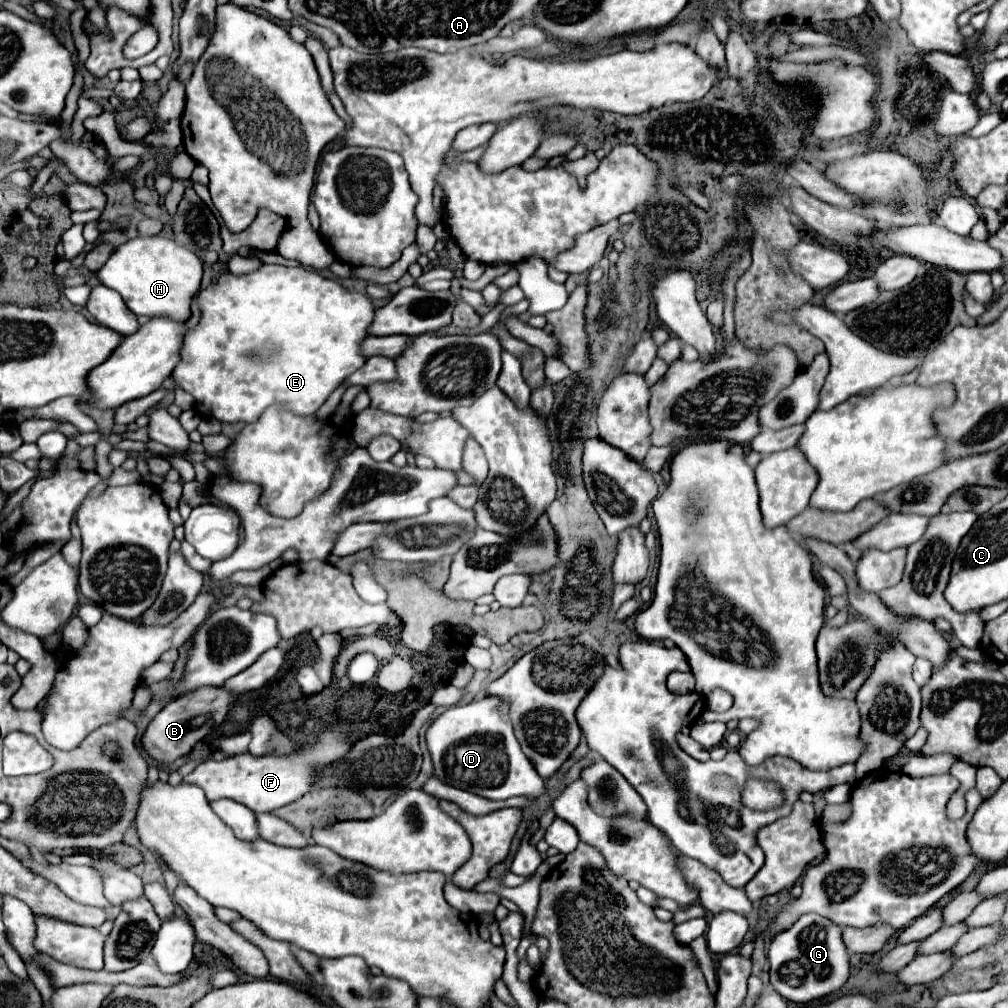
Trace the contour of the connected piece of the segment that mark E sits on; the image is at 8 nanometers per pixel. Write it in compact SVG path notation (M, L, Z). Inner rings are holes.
M264 264L260 266L260 270L254 270L252 274L222 274L218 278L216 284L210 284L208 288L200 290L196 296L196 302L200 306L200 322L188 330L186 338L184 338L184 346L182 346L182 360L178 364L178 368L174 368L174 380L180 388L184 388L186 392L190 392L196 400L196 410L198 414L202 414L204 418L216 418L220 422L256 422L262 414L262 410L266 410L272 404L288 404L292 412L296 414L314 414L324 402L326 398L352 374L356 372L360 366L364 366L366 356L362 356L362 342L368 336L368 326L372 324L374 318L374 304L366 294L360 292L350 292L348 288L344 288L338 280L330 280L320 276L314 270L308 268L288 268L288 266L276 266L276 264Z

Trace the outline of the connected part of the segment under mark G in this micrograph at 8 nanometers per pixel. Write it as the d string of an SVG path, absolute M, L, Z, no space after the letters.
M802 914L788 930L780 932L770 944L768 960L772 964L770 984L782 998L792 1000L792 1002L810 1002L814 998L822 998L822 996L838 990L850 976L850 956L842 942L842 928L832 924L830 918L824 918L820 914Z

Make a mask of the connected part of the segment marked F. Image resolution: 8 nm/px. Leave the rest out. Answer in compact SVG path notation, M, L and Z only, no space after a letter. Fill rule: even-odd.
M326 730L316 738L316 742L302 744L290 754L264 756L264 758L242 754L234 758L224 758L220 762L206 760L192 774L184 776L184 782L192 782L200 786L206 792L208 802L220 798L232 798L232 800L240 800L252 812L272 812L310 792L320 770L346 758L350 750L352 750L352 742L344 732Z

